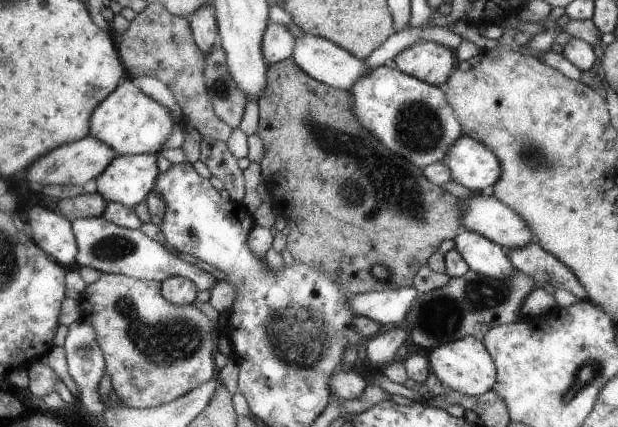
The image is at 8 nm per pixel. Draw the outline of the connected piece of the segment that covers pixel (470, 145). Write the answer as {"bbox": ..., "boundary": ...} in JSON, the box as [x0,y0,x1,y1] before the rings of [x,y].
{"bbox":[441,135,501,192],"boundary":[[[464,135],[441,162],[450,170],[451,179],[474,191],[488,192],[501,175],[499,158],[483,142]]]}

